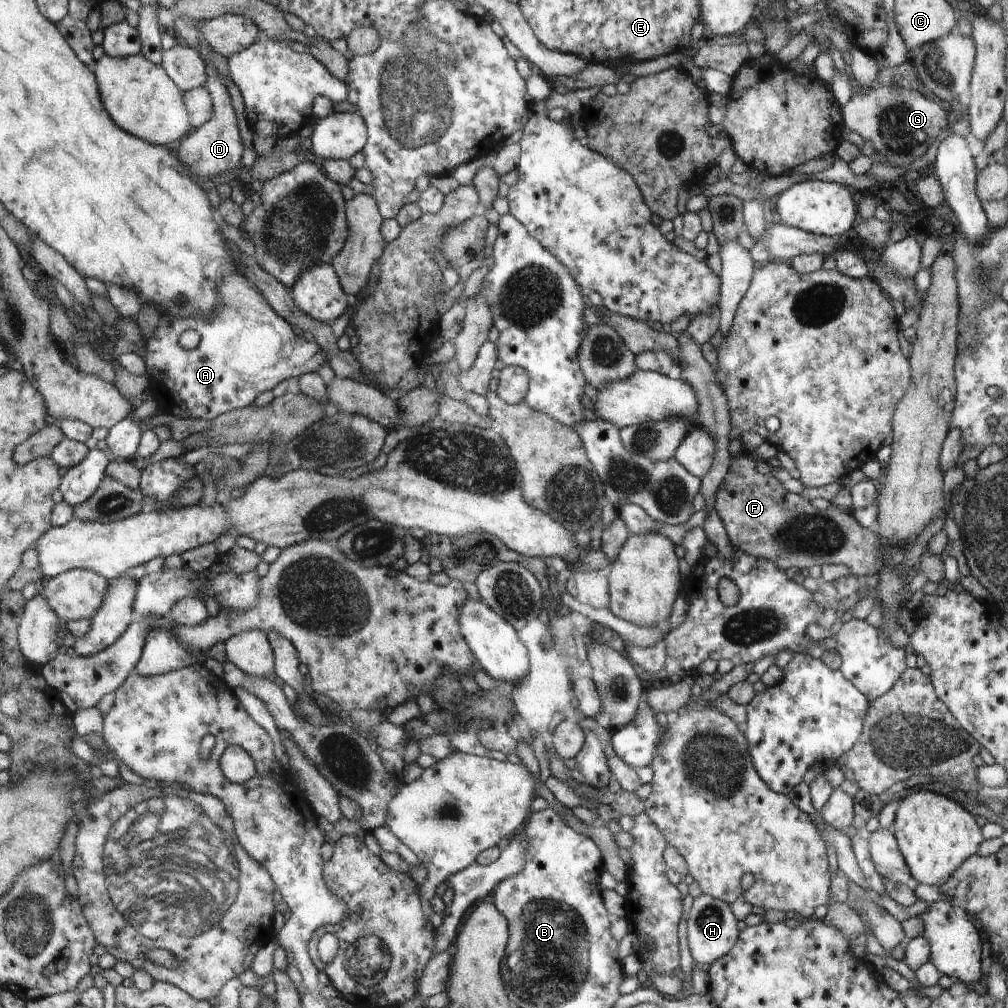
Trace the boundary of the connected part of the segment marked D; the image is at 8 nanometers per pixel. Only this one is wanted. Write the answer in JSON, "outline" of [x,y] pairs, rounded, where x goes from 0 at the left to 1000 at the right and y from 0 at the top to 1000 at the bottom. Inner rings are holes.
{"outline":[[[212,63],[206,64],[205,68],[207,73],[205,86],[210,91],[214,113],[206,123],[193,128],[188,136],[185,136],[177,144],[179,145],[179,157],[183,157],[183,165],[187,165],[187,169],[190,169],[192,175],[202,177],[202,179],[211,178],[216,176],[217,173],[238,166],[240,157],[242,157],[242,141],[240,141],[240,135],[238,135],[236,115],[234,115],[234,107],[230,103],[225,79],[220,79],[218,76],[220,73],[216,72]]]}

